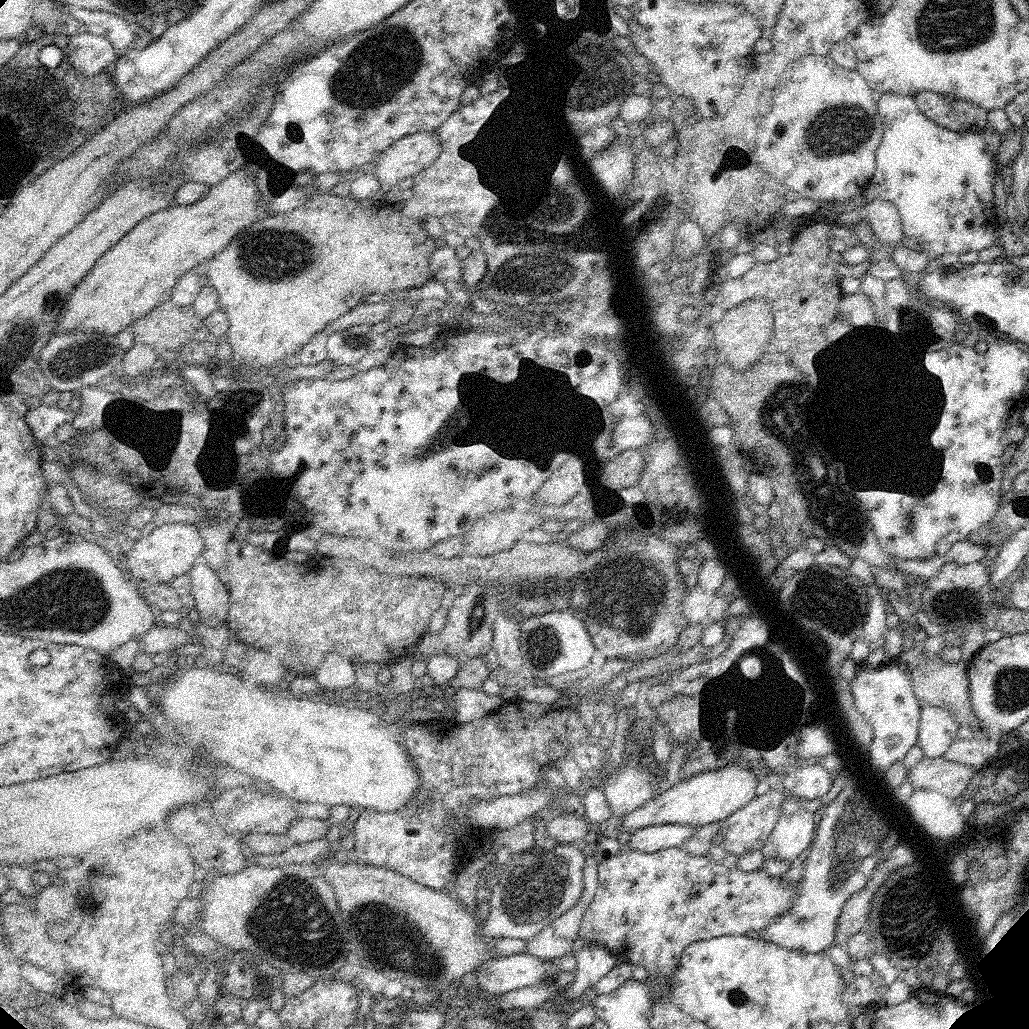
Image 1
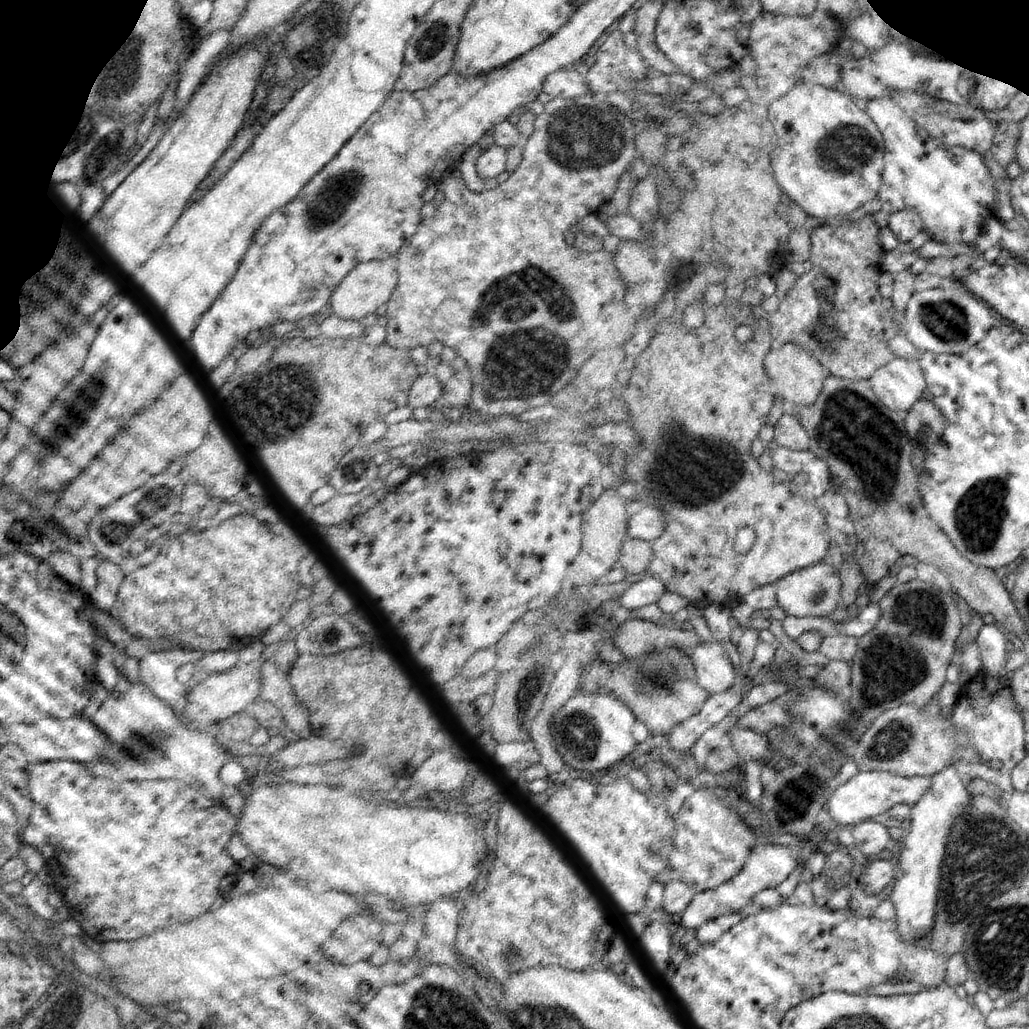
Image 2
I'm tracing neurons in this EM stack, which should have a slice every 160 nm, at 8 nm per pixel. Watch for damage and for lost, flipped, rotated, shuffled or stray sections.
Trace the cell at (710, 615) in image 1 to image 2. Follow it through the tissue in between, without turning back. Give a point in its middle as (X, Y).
(713, 665)

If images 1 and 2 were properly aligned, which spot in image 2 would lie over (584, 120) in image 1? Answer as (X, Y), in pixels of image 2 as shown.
(590, 183)

